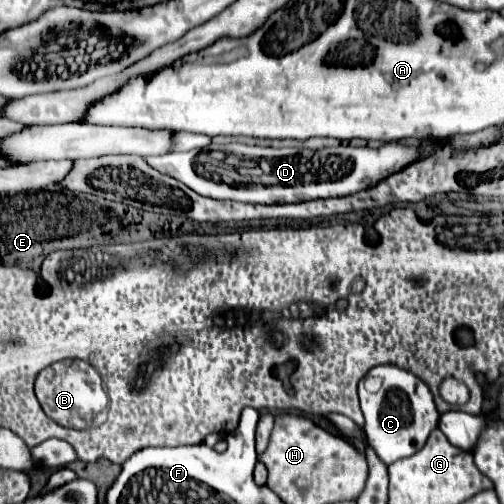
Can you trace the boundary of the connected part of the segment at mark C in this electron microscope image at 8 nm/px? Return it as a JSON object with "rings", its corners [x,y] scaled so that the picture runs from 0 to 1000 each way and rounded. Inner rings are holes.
{"rings":[[[756,724],[740,728],[728,748],[712,760],[712,792],[716,792],[716,815],[724,823],[724,859],[728,879],[744,891],[748,907],[776,923],[800,907],[812,907],[831,895],[835,883],[843,883],[851,859],[867,847],[871,819],[859,800],[859,784],[851,768],[831,756],[819,740],[792,732],[784,724]],[[728,748],[752,748],[756,768],[748,776],[732,776],[724,768]]]}

